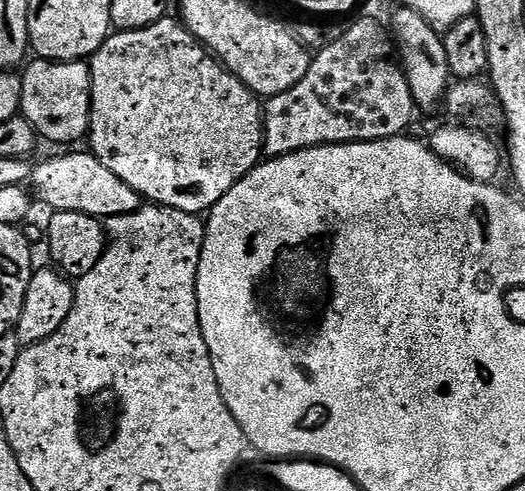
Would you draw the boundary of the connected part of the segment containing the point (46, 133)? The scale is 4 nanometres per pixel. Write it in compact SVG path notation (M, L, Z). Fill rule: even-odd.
M35 58L34 63L27 62L25 64L26 72L21 72L20 78L22 80L22 106L20 114L27 119L32 125L32 129L43 140L46 139L50 143L74 143L77 139L85 140L90 130L90 64L86 61L79 61L76 63L56 63L52 59Z

